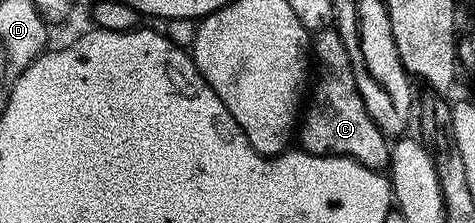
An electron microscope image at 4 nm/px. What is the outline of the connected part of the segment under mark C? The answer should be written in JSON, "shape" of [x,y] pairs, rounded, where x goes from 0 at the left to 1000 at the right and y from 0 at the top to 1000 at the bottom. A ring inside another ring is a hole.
{"shape":[[[680,135],[661,166],[659,269],[667,318],[659,341],[651,462],[625,574],[627,641],[629,628],[638,641],[632,646],[636,677],[655,700],[728,700],[773,753],[821,758],[825,650],[785,547],[768,475],[768,439],[760,439],[760,404],[739,291],[739,220],[726,206],[714,139]]]}

